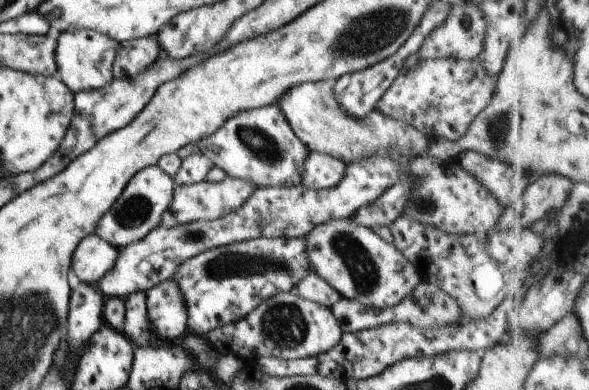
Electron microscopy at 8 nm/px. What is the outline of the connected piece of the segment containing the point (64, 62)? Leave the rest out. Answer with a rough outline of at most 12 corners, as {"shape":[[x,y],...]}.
{"shape":[[95,30],[60,33],[57,77],[73,93],[113,81],[121,43]]}

